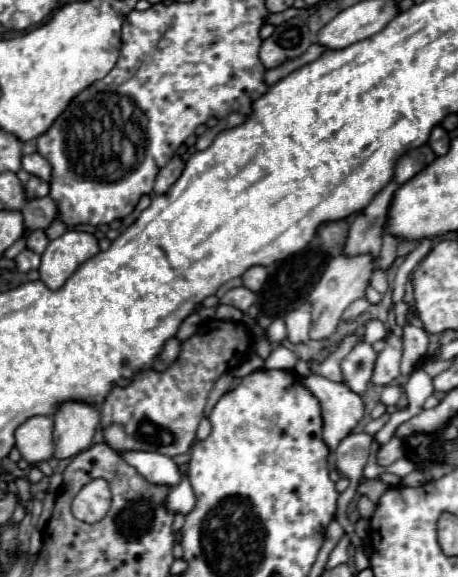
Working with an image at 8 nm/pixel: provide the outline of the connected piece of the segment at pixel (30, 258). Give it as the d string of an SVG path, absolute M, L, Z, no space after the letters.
M24 249L20 255L16 255L16 269L20 271L20 273L28 273L30 269L38 269L38 265L40 265L40 255L36 255L34 251L30 251L30 249Z

